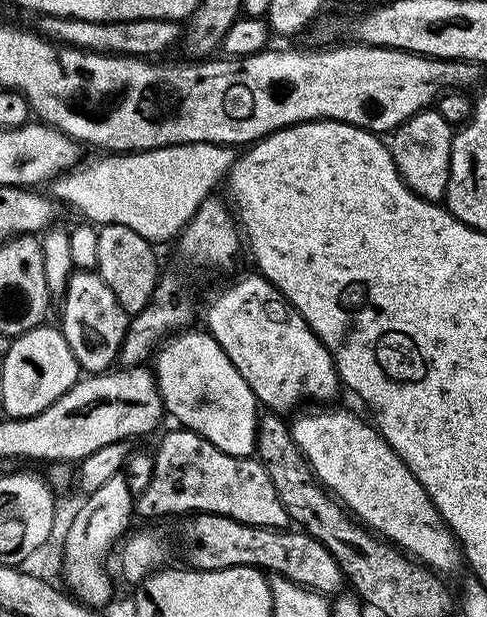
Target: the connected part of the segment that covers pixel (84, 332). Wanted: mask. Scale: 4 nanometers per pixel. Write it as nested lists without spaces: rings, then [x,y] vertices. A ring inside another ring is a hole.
[[[75,270],[66,281],[66,293],[60,297],[62,321],[60,327],[79,369],[86,374],[97,374],[111,369],[122,349],[131,317],[116,302],[116,294],[94,270]]]

